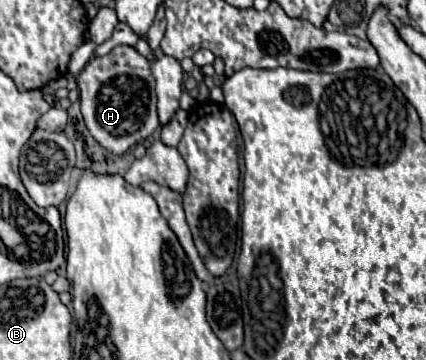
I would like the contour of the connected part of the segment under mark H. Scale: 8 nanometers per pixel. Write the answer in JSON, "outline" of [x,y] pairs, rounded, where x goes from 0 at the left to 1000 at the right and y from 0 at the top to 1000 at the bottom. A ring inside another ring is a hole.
{"outline":[[[279,125],[246,158],[223,158],[181,214],[190,258],[190,314],[209,369],[251,419],[284,431],[312,403],[336,397],[369,353],[369,269],[354,175],[317,131]]]}

